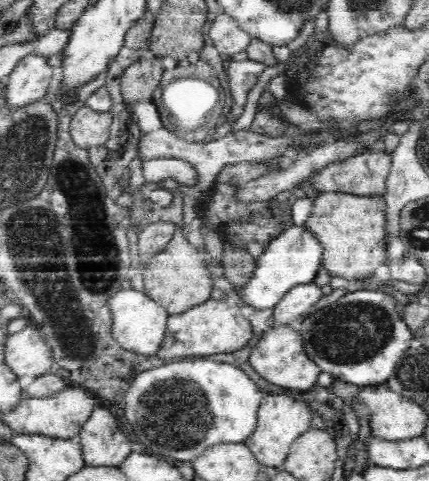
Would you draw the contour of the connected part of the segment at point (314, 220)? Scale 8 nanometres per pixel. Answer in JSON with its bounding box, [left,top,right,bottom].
[305,192,388,279]

